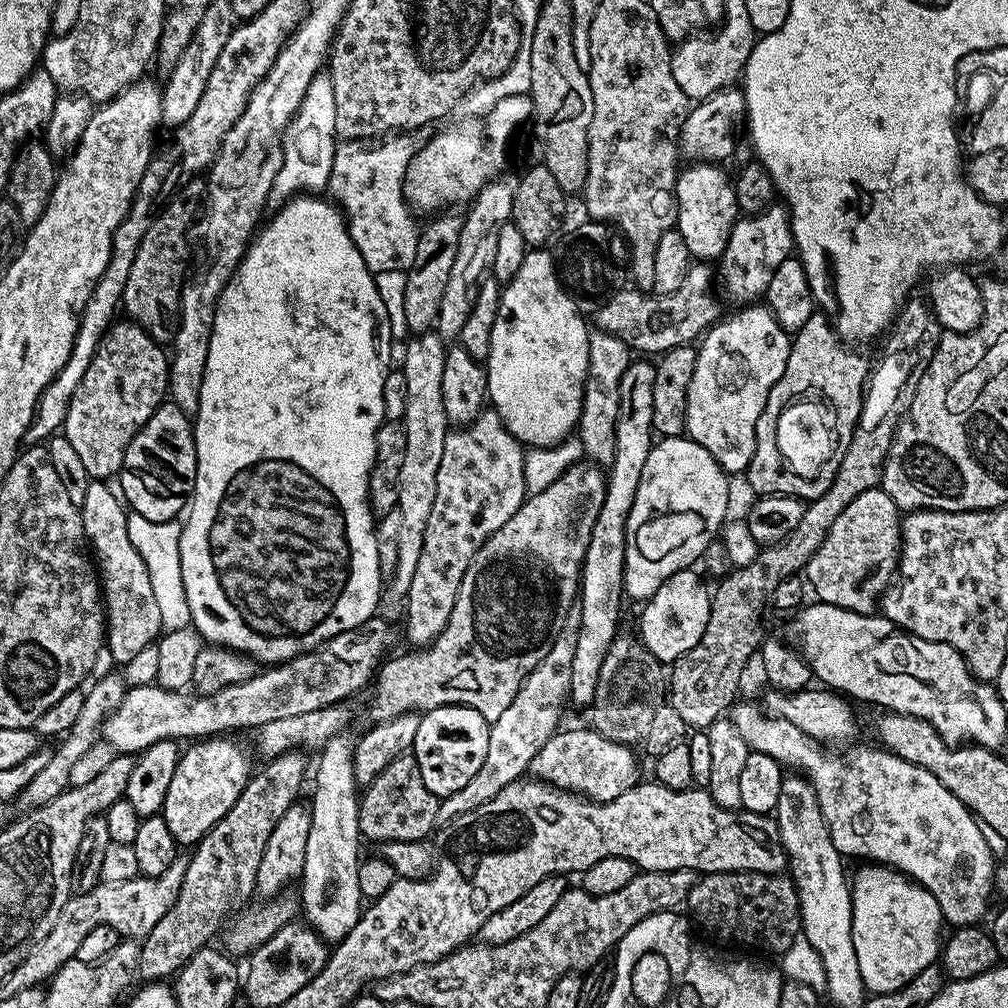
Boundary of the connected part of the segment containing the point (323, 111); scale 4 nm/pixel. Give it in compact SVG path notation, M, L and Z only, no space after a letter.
M321 72L310 82L306 96L297 112L285 128L282 146L282 164L269 192L269 205L283 206L289 200L311 192L325 189L333 168L336 153L337 123L335 121L335 97L333 80L327 72Z

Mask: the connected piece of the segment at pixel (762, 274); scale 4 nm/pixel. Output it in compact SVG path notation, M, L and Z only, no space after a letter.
M774 202L757 216L745 215L737 219L730 234L730 242L721 254L718 267L718 284L736 303L748 306L759 301L770 286L770 278L784 260L793 255L792 221L788 219L788 209L783 203Z

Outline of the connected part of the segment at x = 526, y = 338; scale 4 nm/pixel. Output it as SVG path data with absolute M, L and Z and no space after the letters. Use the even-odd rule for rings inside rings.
M529 250L522 270L518 270L509 284L503 285L494 330L490 330L490 354L486 361L491 407L502 418L504 429L528 448L549 448L573 435L580 422L584 379L590 358L590 324L580 317L577 301L564 287L553 253L551 256L544 251L548 250Z

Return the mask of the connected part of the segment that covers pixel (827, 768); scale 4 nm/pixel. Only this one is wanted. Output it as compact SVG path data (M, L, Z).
M737 703L731 709L730 719L736 732L742 739L746 741L749 749L762 754L770 754L770 758L774 758L785 769L799 770L806 779L814 786L816 797L818 798L818 806L822 810L822 818L826 818L826 826L830 830L830 838L834 842L834 846L840 851L841 857L848 856L865 856L865 861L875 862L880 866L887 866L897 869L904 873L905 876L913 879L916 883L921 884L930 894L934 894L934 898L940 907L940 914L945 925L952 924L953 929L970 928L981 923L980 919L988 912L988 903L994 897L994 889L996 887L996 866L997 857L992 857L992 848L988 845L989 837L986 835L985 829L979 820L972 815L971 810L964 805L958 798L954 798L954 794L950 794L950 790L946 790L946 786L942 786L942 782L938 782L938 778L934 778L934 774L930 774L930 770L926 770L917 764L906 762L902 758L898 758L894 753L887 750L879 750L875 752L872 748L864 748L861 752L852 752L849 756L835 756L832 752L824 752L825 745L819 740L812 737L801 730L799 723L795 720L786 720L783 718L773 718L771 715L763 716L760 708L756 704L740 704Z

